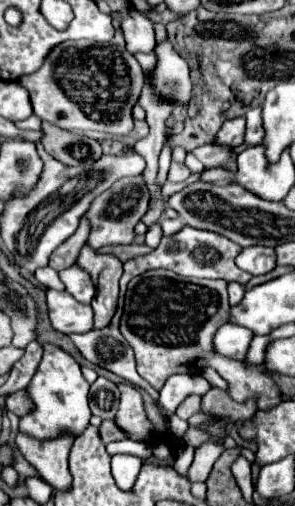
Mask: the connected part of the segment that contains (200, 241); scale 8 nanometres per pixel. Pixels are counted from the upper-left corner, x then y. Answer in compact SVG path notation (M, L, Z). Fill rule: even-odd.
M183 226L177 234L163 236L161 244L155 250L151 250L149 254L143 254L143 256L137 256L137 258L125 262L125 274L121 278L121 286L127 286L127 282L133 276L139 276L151 268L167 268L181 276L195 276L195 278L223 278L227 282L239 282L245 286L251 280L251 274L247 274L235 266L235 256L239 252L241 252L241 246L231 242L225 236L219 236L209 230Z

